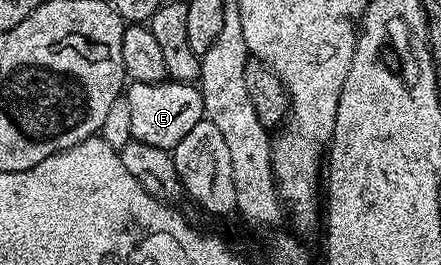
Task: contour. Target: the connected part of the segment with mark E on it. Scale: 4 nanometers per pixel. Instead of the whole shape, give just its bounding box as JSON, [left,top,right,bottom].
[126,81,205,152]

